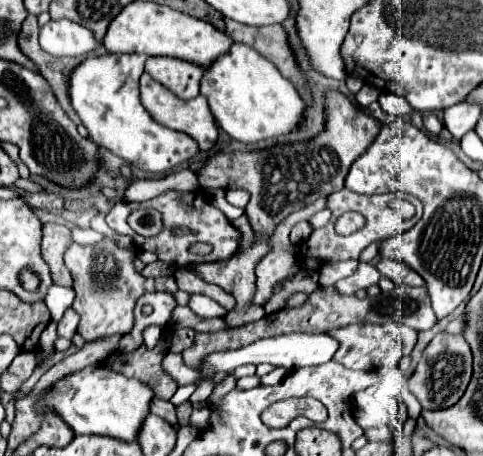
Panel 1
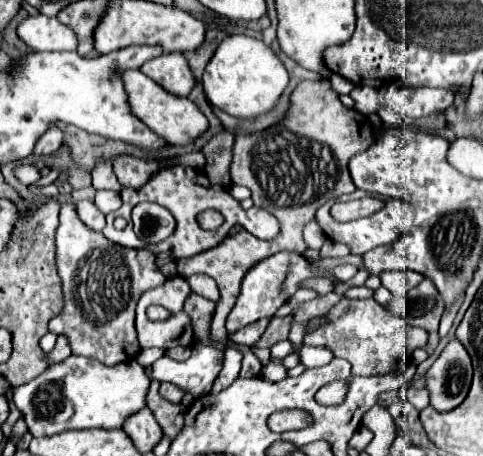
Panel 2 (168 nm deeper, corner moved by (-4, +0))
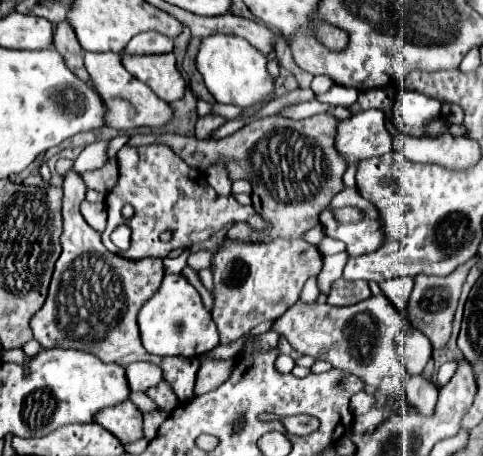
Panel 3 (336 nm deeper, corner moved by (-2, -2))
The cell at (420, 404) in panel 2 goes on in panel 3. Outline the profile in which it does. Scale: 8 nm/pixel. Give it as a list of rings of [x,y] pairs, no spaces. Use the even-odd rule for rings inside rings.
[[[448,360],[444,363],[437,374],[437,382],[440,386],[449,382],[450,378],[454,375],[458,367],[457,360]]]

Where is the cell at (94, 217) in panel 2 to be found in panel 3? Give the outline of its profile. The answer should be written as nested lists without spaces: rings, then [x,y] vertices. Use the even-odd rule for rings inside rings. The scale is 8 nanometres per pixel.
[[[82,202],[82,216],[84,220],[96,230],[96,232],[104,232],[106,228],[106,204],[104,202]]]

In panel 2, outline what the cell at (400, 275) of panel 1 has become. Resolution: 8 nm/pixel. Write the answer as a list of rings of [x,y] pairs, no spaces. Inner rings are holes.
[[[382,272],[380,282],[388,288],[394,296],[404,296],[408,292],[408,278],[406,272]]]

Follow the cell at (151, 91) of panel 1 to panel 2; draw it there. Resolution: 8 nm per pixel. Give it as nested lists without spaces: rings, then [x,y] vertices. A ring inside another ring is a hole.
[[[140,70],[122,72],[122,82],[128,94],[128,104],[130,104],[132,114],[142,124],[146,124],[154,134],[168,140],[168,144],[190,144],[194,138],[198,138],[208,128],[208,120],[204,118],[204,114],[198,110],[194,102],[190,102],[188,98],[168,94],[154,80],[144,76]]]

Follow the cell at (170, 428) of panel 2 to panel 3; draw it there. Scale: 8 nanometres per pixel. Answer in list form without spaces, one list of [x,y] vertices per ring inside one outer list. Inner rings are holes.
[[[134,392],[134,394],[130,394],[130,400],[132,400],[144,414],[158,410],[158,406],[154,406],[152,398],[148,398],[144,392]]]

